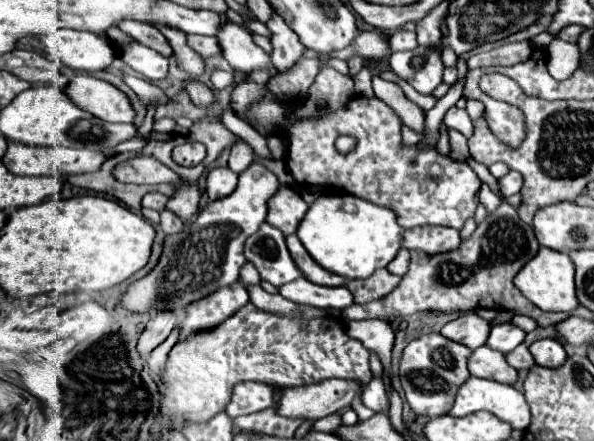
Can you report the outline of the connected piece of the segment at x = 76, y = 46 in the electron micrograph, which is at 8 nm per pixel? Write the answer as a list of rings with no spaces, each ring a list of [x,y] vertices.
[[[69,28],[45,36],[45,52],[57,56],[65,66],[85,72],[104,70],[116,57],[107,40],[91,32]]]

